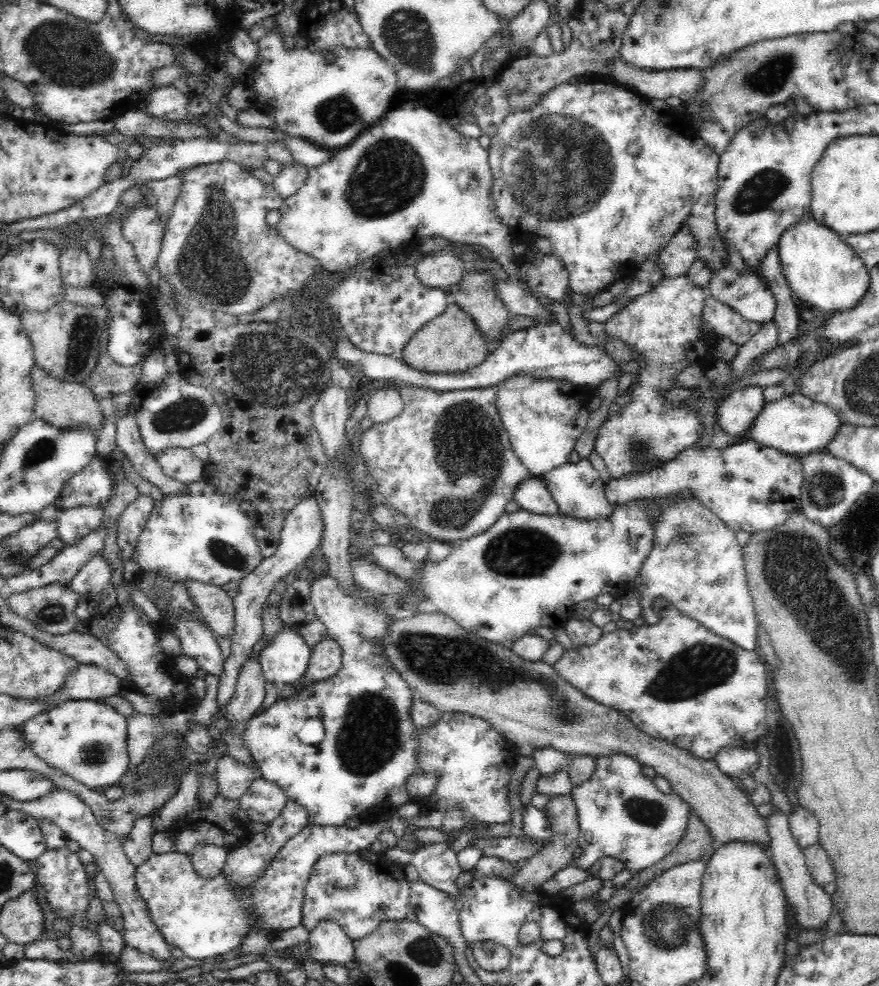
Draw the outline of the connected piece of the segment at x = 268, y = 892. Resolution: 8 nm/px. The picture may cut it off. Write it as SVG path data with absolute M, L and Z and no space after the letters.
M379 818L373 821L365 821L356 826L318 826L308 824L306 828L293 836L278 851L276 858L272 860L265 875L260 877L249 889L234 891L224 879L224 873L220 872L215 877L203 878L192 867L191 859L184 853L166 852L166 854L154 854L144 861L144 864L136 867L134 872L134 887L140 899L144 901L150 919L154 921L156 929L171 948L178 948L188 958L200 960L202 958L220 958L226 955L236 944L242 942L242 938L248 934L248 922L251 918L257 918L263 922L265 931L278 932L288 930L300 925L302 919L303 900L306 898L306 884L309 872L315 861L326 852L355 852L369 848L374 842L378 842L379 834L388 829L386 820Z

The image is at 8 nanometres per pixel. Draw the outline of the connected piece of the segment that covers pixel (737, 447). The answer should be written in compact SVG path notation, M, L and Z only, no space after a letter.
M745 438L724 448L706 447L703 450L692 448L683 450L675 459L660 464L642 475L630 475L612 479L605 483L605 496L610 505L624 505L630 500L645 498L668 498L672 493L692 493L692 499L704 504L720 521L732 531L744 531L749 535L764 532L786 524L788 518L801 512L801 481L804 478L801 456L760 444L759 441Z

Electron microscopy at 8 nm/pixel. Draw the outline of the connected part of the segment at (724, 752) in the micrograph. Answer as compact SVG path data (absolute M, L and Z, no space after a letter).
M754 746L719 748L712 760L724 775L731 778L740 778L743 772L756 770L760 759Z

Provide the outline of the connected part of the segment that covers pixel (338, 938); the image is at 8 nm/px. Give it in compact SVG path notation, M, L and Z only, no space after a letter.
M322 921L311 930L307 938L307 958L324 965L344 966L355 960L355 948L347 933L338 927L338 923Z

